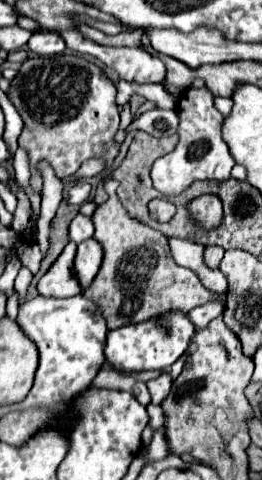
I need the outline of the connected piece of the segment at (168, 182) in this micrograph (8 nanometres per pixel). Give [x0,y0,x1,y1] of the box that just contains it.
[151,87,235,197]

